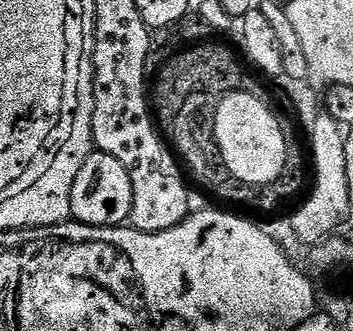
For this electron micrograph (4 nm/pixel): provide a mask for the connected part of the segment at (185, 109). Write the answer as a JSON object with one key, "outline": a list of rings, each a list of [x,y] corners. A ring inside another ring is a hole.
{"outline":[[[216,42],[197,43],[173,54],[165,62],[169,63],[161,69],[160,76],[156,79],[156,87],[154,83],[155,122],[163,138],[174,148],[187,174],[196,178],[198,186],[213,191],[224,203],[237,203],[240,207],[253,207],[256,211],[276,211],[295,193],[294,184],[277,181],[255,187],[235,179],[221,160],[214,138],[216,104],[232,91],[256,93],[261,89],[259,81],[255,79],[257,76],[251,70],[244,71],[245,64],[236,60],[235,53]]]}

